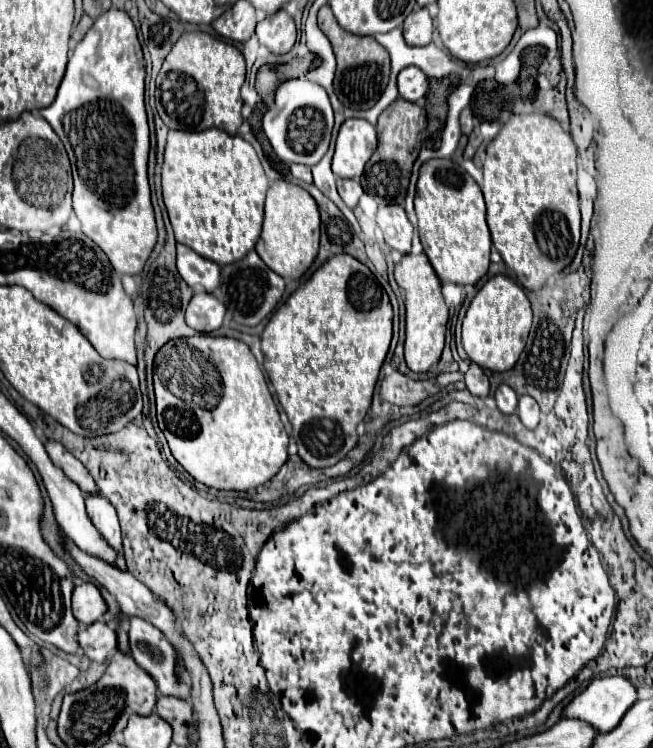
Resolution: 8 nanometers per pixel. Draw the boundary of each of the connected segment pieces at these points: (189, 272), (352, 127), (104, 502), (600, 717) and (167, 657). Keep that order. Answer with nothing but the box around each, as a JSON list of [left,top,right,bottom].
[[177,244,221,292],[331,118,377,178],[85,496,127,572],[565,676,637,732],[129,618,189,700]]

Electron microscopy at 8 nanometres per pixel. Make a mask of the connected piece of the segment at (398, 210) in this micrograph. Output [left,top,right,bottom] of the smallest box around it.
[377,206,413,254]

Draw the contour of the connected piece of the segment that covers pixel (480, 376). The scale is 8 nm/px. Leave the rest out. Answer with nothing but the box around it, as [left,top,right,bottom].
[465,364,489,398]

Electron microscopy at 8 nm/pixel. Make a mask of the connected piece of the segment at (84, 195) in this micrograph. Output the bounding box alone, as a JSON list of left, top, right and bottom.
[39,8,157,276]

